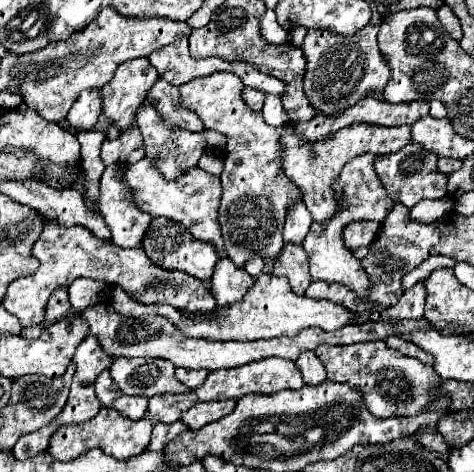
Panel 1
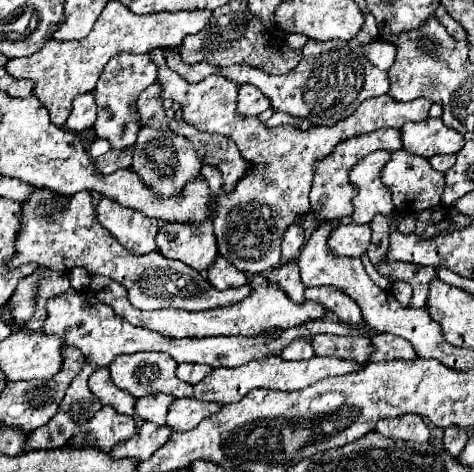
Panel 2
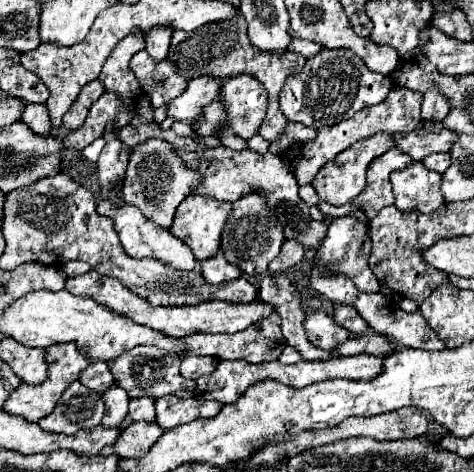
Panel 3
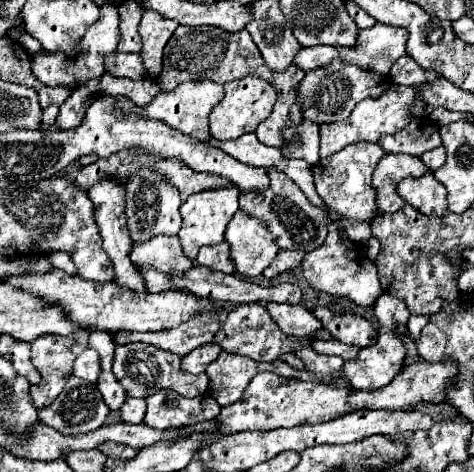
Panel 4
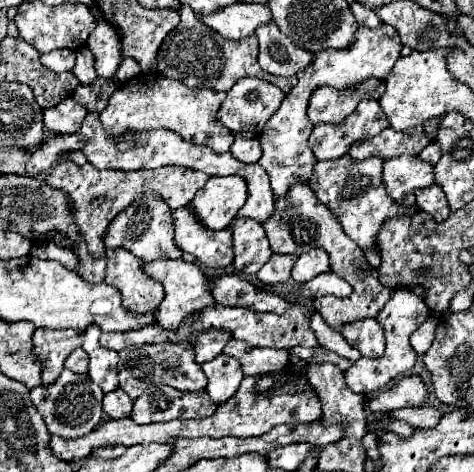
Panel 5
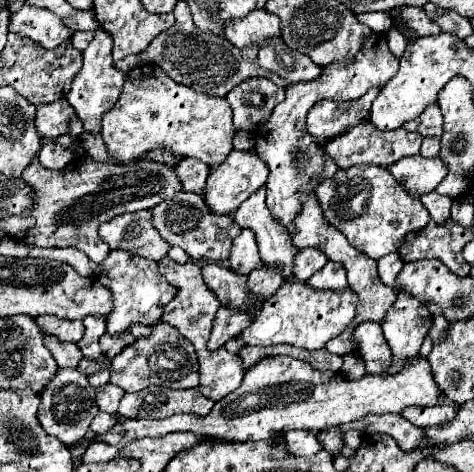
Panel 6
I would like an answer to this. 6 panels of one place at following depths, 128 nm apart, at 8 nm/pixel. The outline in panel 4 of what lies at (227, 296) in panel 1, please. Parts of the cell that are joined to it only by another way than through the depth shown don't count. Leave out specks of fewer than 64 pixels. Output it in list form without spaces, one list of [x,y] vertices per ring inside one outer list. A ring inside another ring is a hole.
[[[220,242],[216,246],[204,246],[198,252],[196,262],[200,266],[206,266],[214,272],[224,272],[224,274],[232,274],[234,272],[234,264],[230,260],[230,248],[226,242]]]

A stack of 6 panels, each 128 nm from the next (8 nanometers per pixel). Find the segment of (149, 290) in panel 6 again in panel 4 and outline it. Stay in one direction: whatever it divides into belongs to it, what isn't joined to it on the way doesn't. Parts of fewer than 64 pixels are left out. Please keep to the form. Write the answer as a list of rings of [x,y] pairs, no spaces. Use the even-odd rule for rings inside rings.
[[[104,178],[98,184],[94,184],[88,190],[88,198],[92,200],[94,208],[96,208],[96,222],[100,224],[100,234],[104,240],[104,250],[108,250],[108,256],[116,268],[116,280],[120,286],[128,286],[134,292],[144,292],[144,280],[140,280],[140,274],[136,272],[136,266],[130,262],[128,252],[132,246],[132,238],[130,232],[126,228],[126,214],[124,214],[124,200],[126,200],[126,190],[124,184],[120,184],[116,178]]]

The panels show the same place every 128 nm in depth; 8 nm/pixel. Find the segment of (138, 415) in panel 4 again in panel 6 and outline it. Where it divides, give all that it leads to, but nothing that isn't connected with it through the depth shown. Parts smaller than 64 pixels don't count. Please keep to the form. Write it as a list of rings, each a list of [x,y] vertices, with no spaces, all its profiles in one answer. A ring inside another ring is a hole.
[[[106,384],[104,388],[98,388],[98,392],[96,392],[96,404],[98,404],[100,410],[116,416],[118,414],[118,404],[120,404],[122,396],[124,396],[122,388],[118,388],[114,384]]]

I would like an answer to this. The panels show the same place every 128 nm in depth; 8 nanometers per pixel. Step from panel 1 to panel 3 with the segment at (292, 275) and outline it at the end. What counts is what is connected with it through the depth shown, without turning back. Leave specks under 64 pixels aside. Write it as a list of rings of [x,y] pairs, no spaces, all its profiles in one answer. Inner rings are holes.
[[[266,274],[260,282],[260,298],[268,300],[270,304],[276,304],[278,314],[282,318],[282,334],[290,346],[300,350],[304,360],[328,360],[328,352],[320,352],[316,348],[304,330],[306,312],[300,302],[300,292],[296,284],[286,274]]]

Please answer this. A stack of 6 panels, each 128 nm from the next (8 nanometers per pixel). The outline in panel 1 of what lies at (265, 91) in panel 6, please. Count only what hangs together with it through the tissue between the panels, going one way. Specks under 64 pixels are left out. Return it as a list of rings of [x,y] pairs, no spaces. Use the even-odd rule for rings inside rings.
[[[244,88],[242,100],[246,102],[248,108],[252,108],[254,112],[260,112],[262,110],[262,104],[264,104],[264,92],[260,92],[256,88]]]

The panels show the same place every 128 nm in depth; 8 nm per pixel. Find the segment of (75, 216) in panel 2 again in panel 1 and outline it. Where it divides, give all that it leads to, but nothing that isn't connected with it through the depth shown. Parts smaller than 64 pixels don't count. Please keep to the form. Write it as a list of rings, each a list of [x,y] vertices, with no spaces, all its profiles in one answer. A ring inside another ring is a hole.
[[[46,220],[44,232],[34,244],[32,254],[40,260],[38,272],[14,280],[2,300],[4,308],[11,314],[16,314],[22,326],[42,324],[52,292],[62,286],[70,286],[76,278],[102,280],[122,286],[126,292],[132,292],[138,302],[144,304],[160,302],[190,312],[210,312],[212,308],[216,308],[212,292],[194,276],[188,276],[184,272],[164,272],[162,268],[148,264],[148,256],[140,248],[124,250],[114,244],[104,244],[104,240],[96,240],[86,228],[60,228],[58,224]]]

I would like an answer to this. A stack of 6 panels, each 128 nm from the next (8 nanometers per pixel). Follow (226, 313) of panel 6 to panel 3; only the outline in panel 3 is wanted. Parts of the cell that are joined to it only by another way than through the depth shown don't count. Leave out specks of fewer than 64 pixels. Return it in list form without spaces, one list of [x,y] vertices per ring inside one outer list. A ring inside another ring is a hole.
[[[186,356],[182,358],[180,374],[190,380],[198,380],[204,374],[212,374],[218,366],[218,358],[214,356]]]

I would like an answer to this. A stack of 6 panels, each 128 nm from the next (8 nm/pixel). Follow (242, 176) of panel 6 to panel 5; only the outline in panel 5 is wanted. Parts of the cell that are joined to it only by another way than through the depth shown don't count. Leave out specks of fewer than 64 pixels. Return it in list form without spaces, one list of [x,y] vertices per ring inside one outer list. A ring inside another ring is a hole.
[[[252,132],[234,136],[232,148],[230,152],[234,154],[234,158],[238,158],[240,162],[258,162],[262,158],[262,148],[258,142],[258,136],[254,136]],[[238,176],[210,178],[190,200],[194,216],[210,230],[224,230],[246,202],[246,184]]]

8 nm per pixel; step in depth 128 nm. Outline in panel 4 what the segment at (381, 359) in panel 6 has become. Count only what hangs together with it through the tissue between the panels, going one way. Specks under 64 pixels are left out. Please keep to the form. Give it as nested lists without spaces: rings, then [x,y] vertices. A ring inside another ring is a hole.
[[[318,306],[314,310],[314,314],[316,314],[316,318],[322,320],[324,328],[332,334],[332,338],[336,338],[344,344],[360,344],[360,348],[366,348],[376,342],[374,326],[358,314],[350,314],[350,312],[334,314],[322,306]]]

